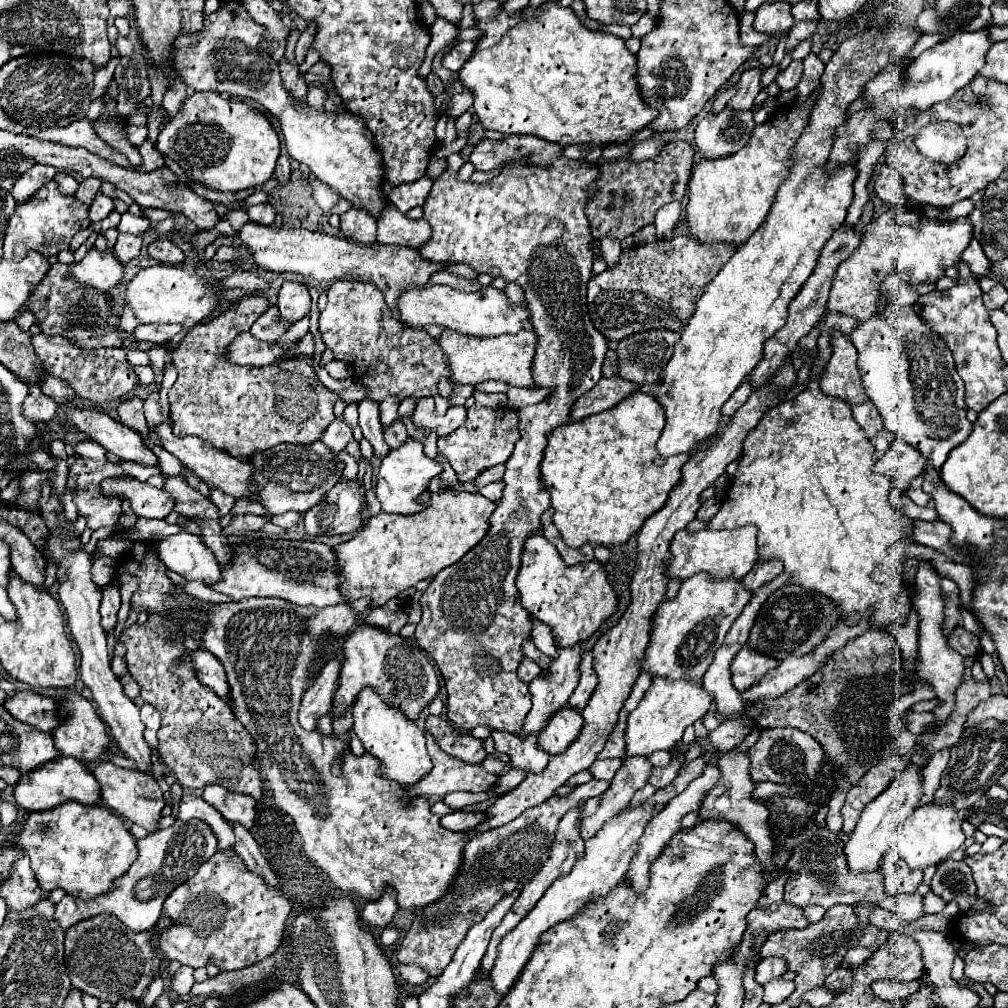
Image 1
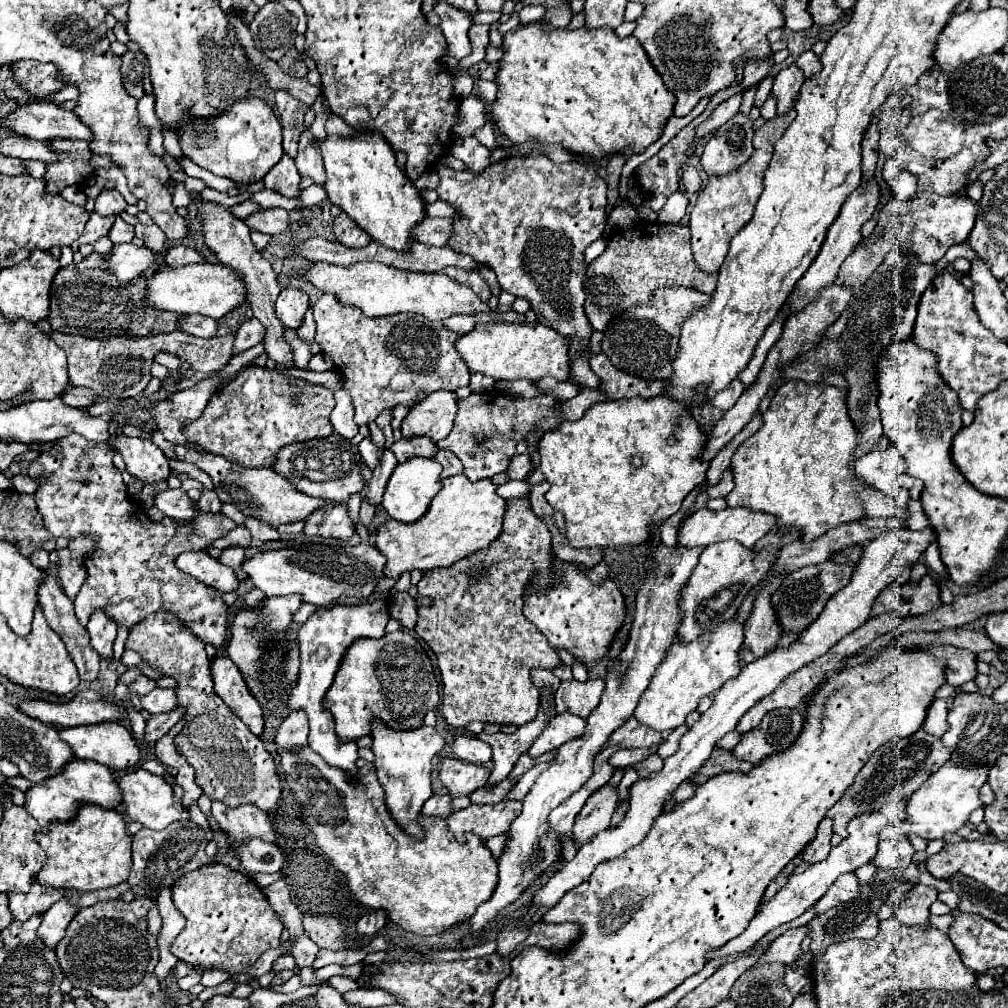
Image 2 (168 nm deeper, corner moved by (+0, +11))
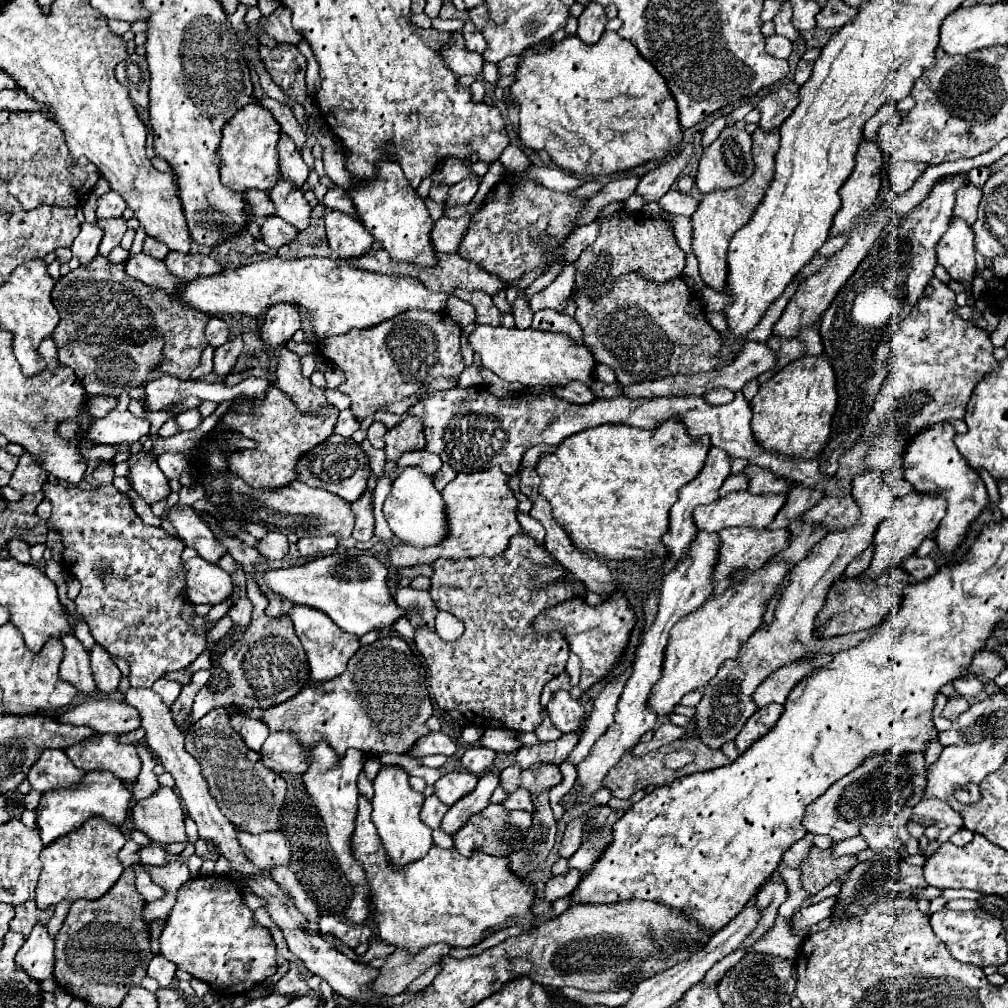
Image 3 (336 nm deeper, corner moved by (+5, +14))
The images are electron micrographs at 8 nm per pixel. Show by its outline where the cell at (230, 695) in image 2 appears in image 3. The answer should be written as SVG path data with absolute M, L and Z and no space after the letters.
M236 712L230 716L230 724L232 728L242 736L242 740L246 742L246 746L254 752L260 752L264 740L268 738L270 730L266 728L266 724L262 724L260 720L252 720L248 718L244 712Z

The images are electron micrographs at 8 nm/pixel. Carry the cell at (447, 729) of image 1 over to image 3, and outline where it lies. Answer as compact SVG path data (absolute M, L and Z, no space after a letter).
M468 748L466 754L462 756L462 766L466 770L470 770L472 774L484 774L496 768L494 764L496 760L496 752L492 752L490 748Z

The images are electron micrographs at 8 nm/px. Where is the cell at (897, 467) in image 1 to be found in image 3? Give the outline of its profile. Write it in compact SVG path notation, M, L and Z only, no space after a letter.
M866 472L866 474L856 476L856 480L852 482L852 496L860 508L858 524L854 524L852 528L834 530L834 532L826 534L808 552L808 556L792 568L790 580L788 580L786 588L782 590L782 596L780 596L778 606L774 610L772 622L758 628L740 646L738 656L732 660L726 660L720 666L718 674L706 684L704 696L702 696L700 704L696 706L694 728L696 728L698 738L708 748L712 748L712 750L722 748L722 744L736 738L736 734L742 730L742 724L758 710L756 702L752 700L752 694L754 694L756 686L768 674L772 674L774 670L778 670L778 668L782 668L794 660L806 658L810 654L836 654L840 650L848 650L848 648L857 646L860 641L874 634L877 626L870 630L862 630L829 639L816 639L812 636L814 620L816 620L816 616L818 616L818 612L826 600L826 592L828 592L832 580L836 580L846 570L846 566L850 564L850 560L854 556L858 556L862 550L866 550L872 544L872 538L874 538L878 524L882 520L886 520L888 516L892 516L894 494L892 494L890 486L884 484L882 472Z

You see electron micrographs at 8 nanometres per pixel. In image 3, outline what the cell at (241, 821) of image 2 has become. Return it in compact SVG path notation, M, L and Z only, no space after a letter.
M238 830L240 846L244 848L248 860L262 868L272 870L276 866L290 866L290 848L282 836L282 832L266 832L260 836L252 836L248 832Z

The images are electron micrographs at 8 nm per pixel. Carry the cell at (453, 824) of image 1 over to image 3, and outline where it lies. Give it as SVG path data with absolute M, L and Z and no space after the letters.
M488 804L482 812L470 816L468 824L460 828L454 836L454 846L462 856L472 856L472 852L482 850L490 856L510 856L524 848L526 834L532 826L532 814L522 810L506 810L502 804Z

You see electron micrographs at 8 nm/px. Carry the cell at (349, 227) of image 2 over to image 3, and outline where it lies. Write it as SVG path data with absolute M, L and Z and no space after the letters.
M330 212L324 216L324 222L328 246L338 254L338 258L354 260L368 254L374 238L358 220L342 212Z

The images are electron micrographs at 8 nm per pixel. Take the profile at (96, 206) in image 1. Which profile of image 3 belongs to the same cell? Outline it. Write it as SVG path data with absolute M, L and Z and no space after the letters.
M110 190L98 198L98 210L96 210L98 218L120 218L124 210L126 210L126 202L118 192Z

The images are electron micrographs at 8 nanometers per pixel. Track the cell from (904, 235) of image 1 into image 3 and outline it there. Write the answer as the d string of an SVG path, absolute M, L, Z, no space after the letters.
M966 184L956 192L956 204L954 204L954 216L966 220L972 224L976 220L976 210L982 200L982 190L974 184Z

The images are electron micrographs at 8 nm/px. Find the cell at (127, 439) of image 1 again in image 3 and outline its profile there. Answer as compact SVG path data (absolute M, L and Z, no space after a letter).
M140 452L140 454L132 454L128 462L130 462L130 476L128 478L132 482L132 488L140 494L140 498L148 506L168 498L168 494L170 494L168 478L158 468L156 458Z

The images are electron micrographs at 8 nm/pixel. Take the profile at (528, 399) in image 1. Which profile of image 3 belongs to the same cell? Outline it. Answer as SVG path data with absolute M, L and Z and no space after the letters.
M570 382L568 386L560 386L560 388L554 388L556 396L564 398L566 402L574 402L574 404L588 404L588 402L594 402L598 396L582 382Z

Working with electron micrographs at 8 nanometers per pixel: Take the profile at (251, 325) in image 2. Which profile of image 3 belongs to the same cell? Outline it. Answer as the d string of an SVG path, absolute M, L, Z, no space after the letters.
M242 336L228 340L228 344L222 344L214 354L214 374L216 376L228 376L242 352Z

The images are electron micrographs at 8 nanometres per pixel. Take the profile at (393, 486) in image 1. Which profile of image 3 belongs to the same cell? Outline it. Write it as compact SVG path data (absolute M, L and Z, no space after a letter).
M404 468L402 474L394 480L392 492L384 502L384 516L388 520L390 530L394 536L410 546L424 548L436 546L448 536L448 522L446 522L446 508L440 492L434 488L432 478L424 476L418 468Z

